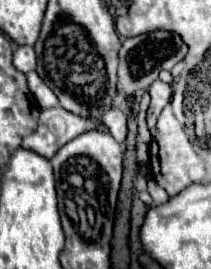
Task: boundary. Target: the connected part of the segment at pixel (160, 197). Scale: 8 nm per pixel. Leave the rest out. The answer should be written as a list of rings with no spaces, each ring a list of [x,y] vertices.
[[[150,179],[148,181],[148,193],[152,195],[152,199],[154,199],[154,203],[156,205],[162,205],[162,203],[166,203],[168,201],[168,193],[154,181],[154,179]]]

